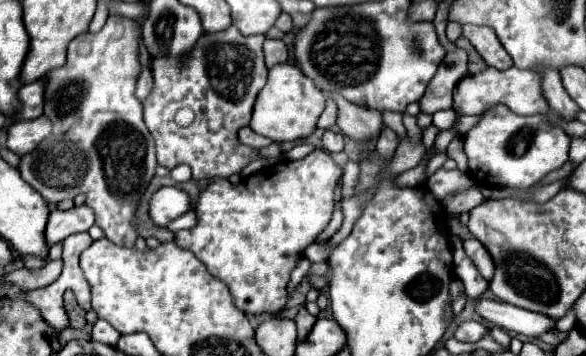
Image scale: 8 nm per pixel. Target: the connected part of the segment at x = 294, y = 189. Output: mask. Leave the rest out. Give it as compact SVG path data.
M312 150L306 158L296 162L278 162L270 168L264 168L238 184L232 184L226 178L212 178L208 186L202 188L194 212L198 224L192 230L180 230L174 234L174 242L190 250L208 272L222 280L234 298L234 306L246 314L278 314L284 310L288 294L286 286L290 274L302 258L302 252L314 244L318 234L328 226L334 212L334 190L340 180L342 170L334 164L328 152Z

